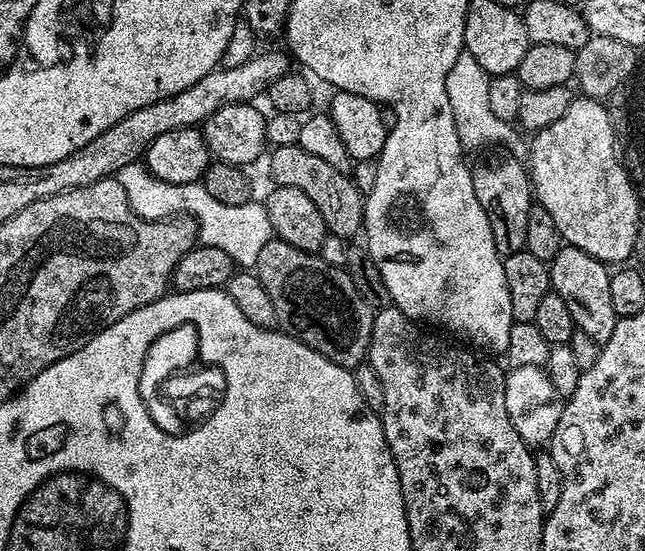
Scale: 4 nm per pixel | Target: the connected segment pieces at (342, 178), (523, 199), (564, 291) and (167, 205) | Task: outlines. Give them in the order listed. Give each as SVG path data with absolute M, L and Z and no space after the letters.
M299 143L280 144L271 152L268 159L270 158L270 174L274 180L272 182L276 186L298 188L305 192L317 206L331 235L348 240L352 238L350 236L361 231L364 221L364 196L347 173L335 170L327 161L302 149Z
M496 150L488 160L488 168L472 168L474 194L478 194L478 202L482 210L486 210L486 222L490 222L490 230L494 234L494 246L501 257L515 252L525 251L526 222L530 219L530 210L534 203L534 189L530 172L504 150Z
M561 247L560 253L550 262L550 288L557 292L570 306L570 318L574 318L577 329L582 334L590 334L594 342L603 345L614 334L617 316L610 303L610 278L612 272L604 261L586 254L581 248Z
M143 163L122 166L122 170L114 177L126 190L128 205L144 220L162 220L173 214L187 214L198 225L200 244L218 246L218 250L226 250L237 266L255 265L258 254L262 254L262 246L273 239L274 233L267 218L267 210L263 203L249 202L242 206L226 206L218 202L218 198L210 198L206 194L203 183L167 184L153 172L148 171Z

